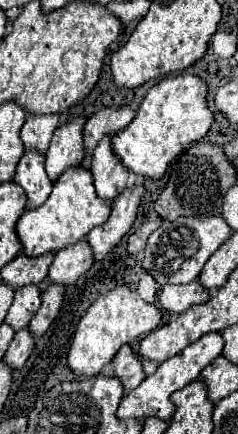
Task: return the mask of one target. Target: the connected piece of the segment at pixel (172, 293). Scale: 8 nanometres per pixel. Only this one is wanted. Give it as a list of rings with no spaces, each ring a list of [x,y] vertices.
[[[196,279],[188,285],[164,285],[160,295],[160,307],[170,313],[182,313],[194,303],[204,303],[210,299],[210,291]]]

